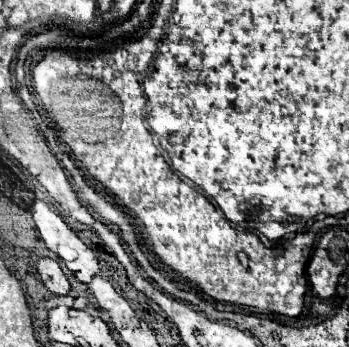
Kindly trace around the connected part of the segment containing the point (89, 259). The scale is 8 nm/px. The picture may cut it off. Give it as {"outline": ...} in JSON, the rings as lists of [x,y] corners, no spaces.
{"outline":[[[35,200],[31,204],[31,216],[41,234],[41,240],[61,258],[61,262],[79,282],[87,284],[95,274],[99,274],[99,262],[93,250],[89,250],[61,220],[61,216],[57,216],[45,202]]]}

